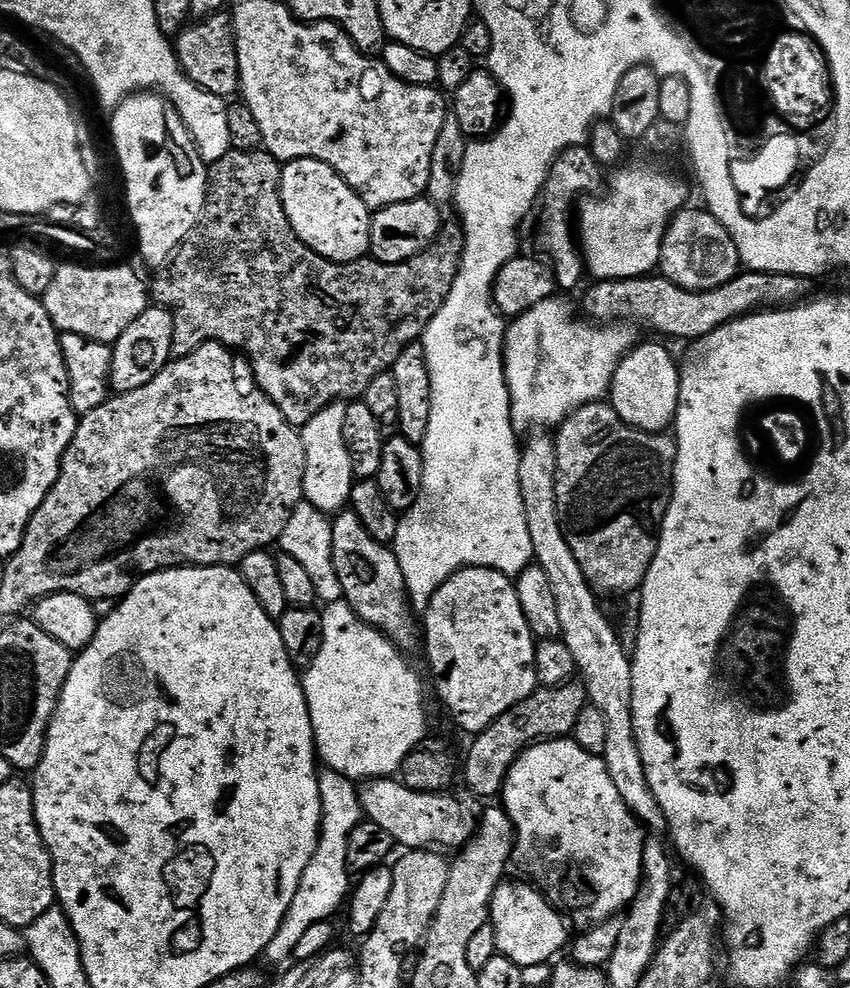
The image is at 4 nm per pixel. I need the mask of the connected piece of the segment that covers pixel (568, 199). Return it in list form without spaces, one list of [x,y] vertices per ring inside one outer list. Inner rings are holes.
[[[591,147],[567,148],[553,162],[550,174],[544,183],[543,193],[538,201],[538,216],[540,212],[540,244],[548,251],[546,260],[553,274],[556,275],[556,287],[561,293],[574,291],[579,286],[580,279],[586,276],[586,265],[581,253],[577,251],[574,244],[574,249],[572,249],[571,242],[567,240],[568,228],[564,225],[564,215],[571,210],[572,203],[574,203],[574,208],[574,205],[581,198],[591,197],[593,194],[601,191],[602,180],[600,184],[600,172],[602,172],[602,166],[594,158]]]

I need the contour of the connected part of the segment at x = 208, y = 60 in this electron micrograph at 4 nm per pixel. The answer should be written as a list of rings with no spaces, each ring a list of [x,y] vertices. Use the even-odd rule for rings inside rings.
[[[227,11],[205,16],[181,28],[175,37],[174,47],[176,63],[188,75],[190,82],[194,82],[202,90],[210,90],[210,94],[215,96],[232,98],[239,93],[236,38],[232,35],[232,17]]]

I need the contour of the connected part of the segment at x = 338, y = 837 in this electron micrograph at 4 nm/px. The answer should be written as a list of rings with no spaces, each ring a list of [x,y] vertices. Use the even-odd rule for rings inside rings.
[[[324,768],[318,778],[318,794],[322,798],[320,841],[302,874],[302,882],[298,882],[298,894],[294,894],[294,902],[290,902],[290,908],[286,910],[286,916],[278,926],[278,934],[274,934],[266,949],[266,960],[272,964],[282,964],[280,966],[287,965],[293,959],[295,947],[302,934],[315,923],[331,921],[332,915],[343,904],[345,907],[350,894],[346,842],[350,842],[354,826],[365,819],[364,808],[360,805],[360,788],[357,781],[338,774],[332,768]]]

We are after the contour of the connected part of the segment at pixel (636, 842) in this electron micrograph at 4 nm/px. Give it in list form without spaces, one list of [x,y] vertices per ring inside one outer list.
[[[571,738],[541,740],[530,745],[524,749],[524,752],[517,757],[508,770],[508,776],[504,780],[502,789],[502,807],[512,820],[514,829],[512,860],[520,863],[520,868],[526,875],[537,876],[538,879],[544,880],[545,887],[543,886],[542,892],[547,897],[548,904],[555,908],[562,917],[567,918],[573,929],[576,927],[576,930],[587,930],[595,925],[603,924],[604,921],[623,913],[631,904],[637,889],[640,888],[640,878],[644,875],[645,839],[643,834],[640,834],[641,825],[626,806],[626,802],[622,802],[622,794],[618,794],[618,786],[614,786],[603,759],[597,753],[582,750],[582,746],[578,746],[578,742]]]

